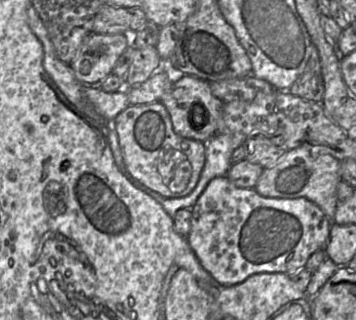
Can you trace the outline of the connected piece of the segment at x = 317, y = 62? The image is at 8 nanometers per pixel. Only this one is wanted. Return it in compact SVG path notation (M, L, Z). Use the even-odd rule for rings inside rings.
M312 47L310 59L295 82L288 90L293 95L306 100L321 102L324 94L324 81L320 55L316 47Z

